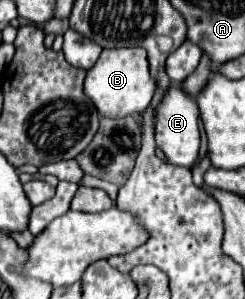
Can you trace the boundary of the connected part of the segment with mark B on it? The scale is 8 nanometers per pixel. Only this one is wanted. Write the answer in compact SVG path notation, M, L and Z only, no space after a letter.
M110 48L104 50L98 62L88 70L84 82L86 94L106 118L122 118L140 114L148 108L156 92L156 80L150 76L150 66L144 48Z

